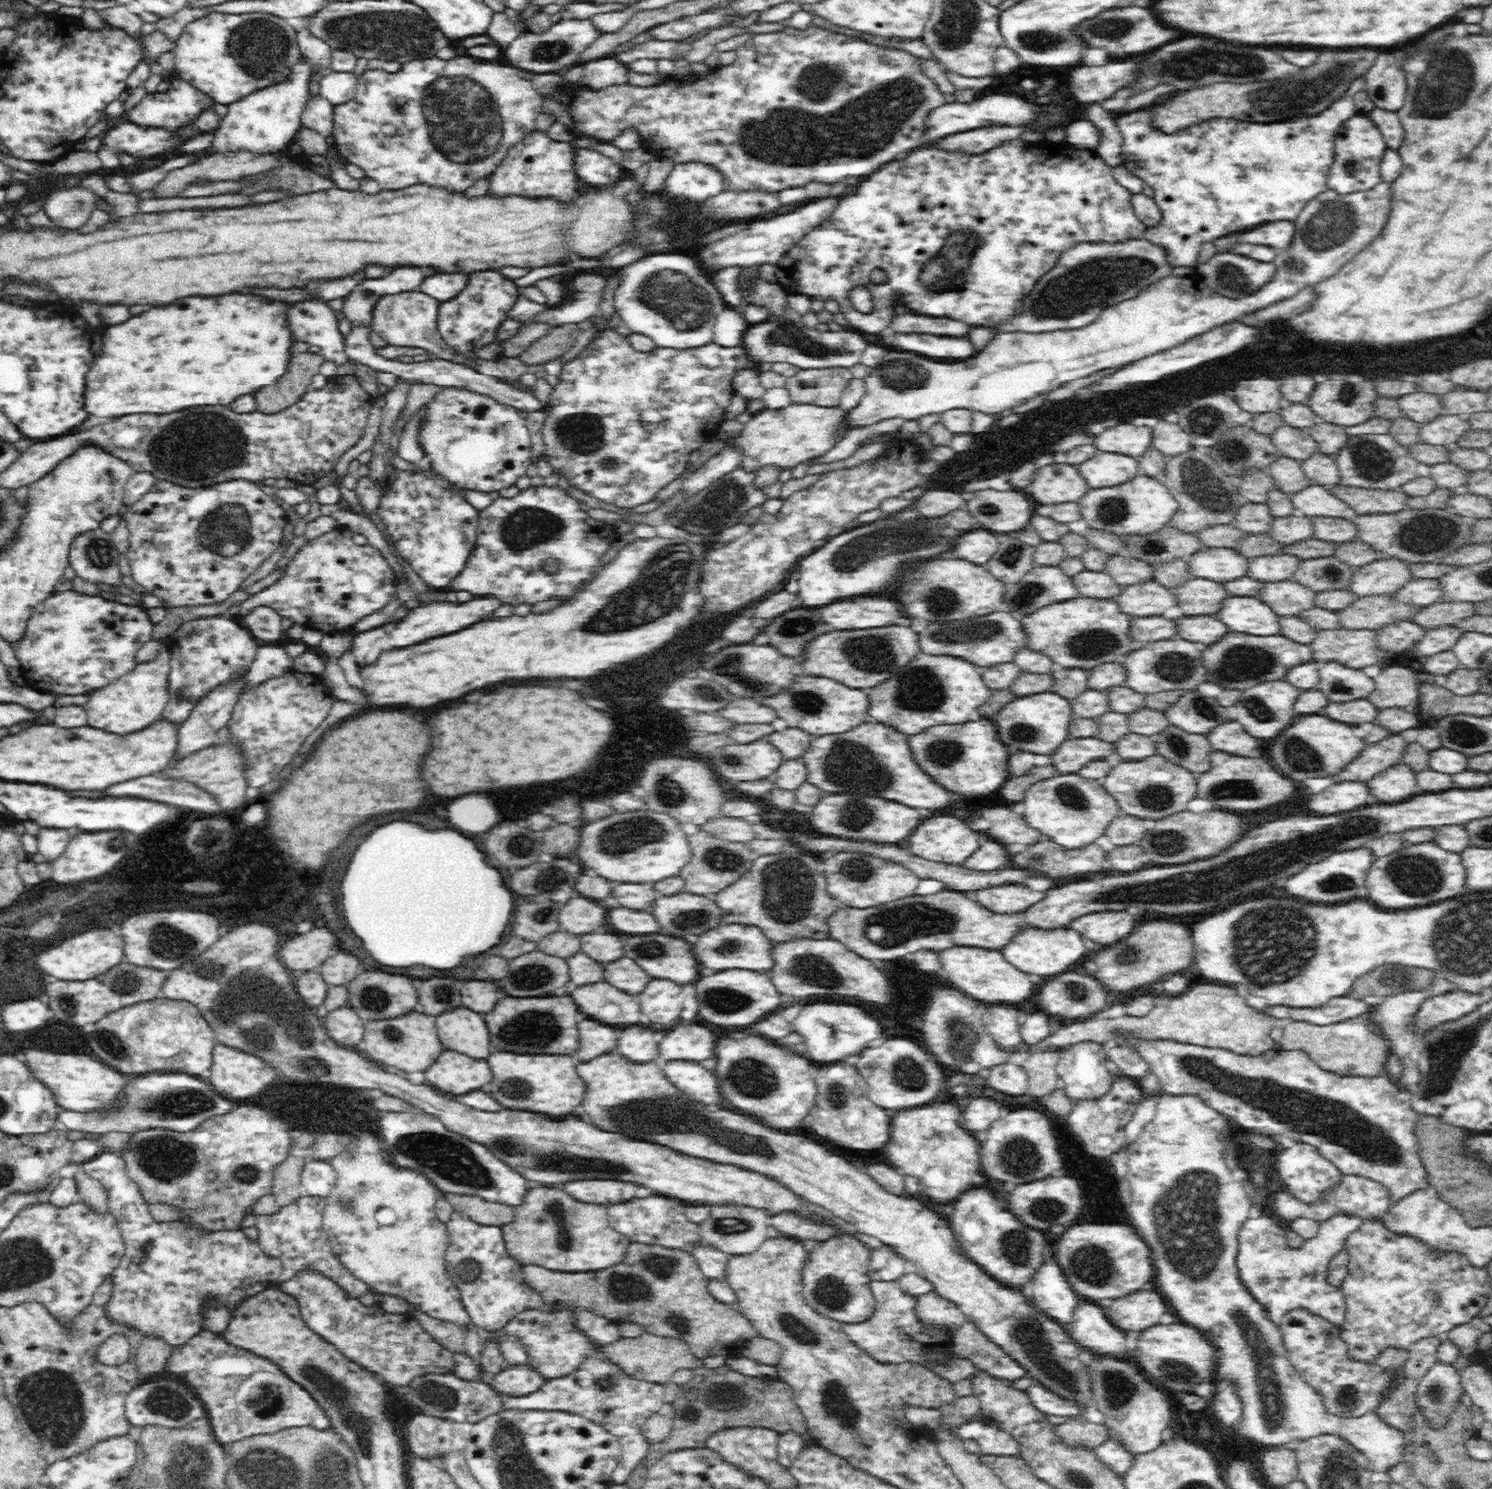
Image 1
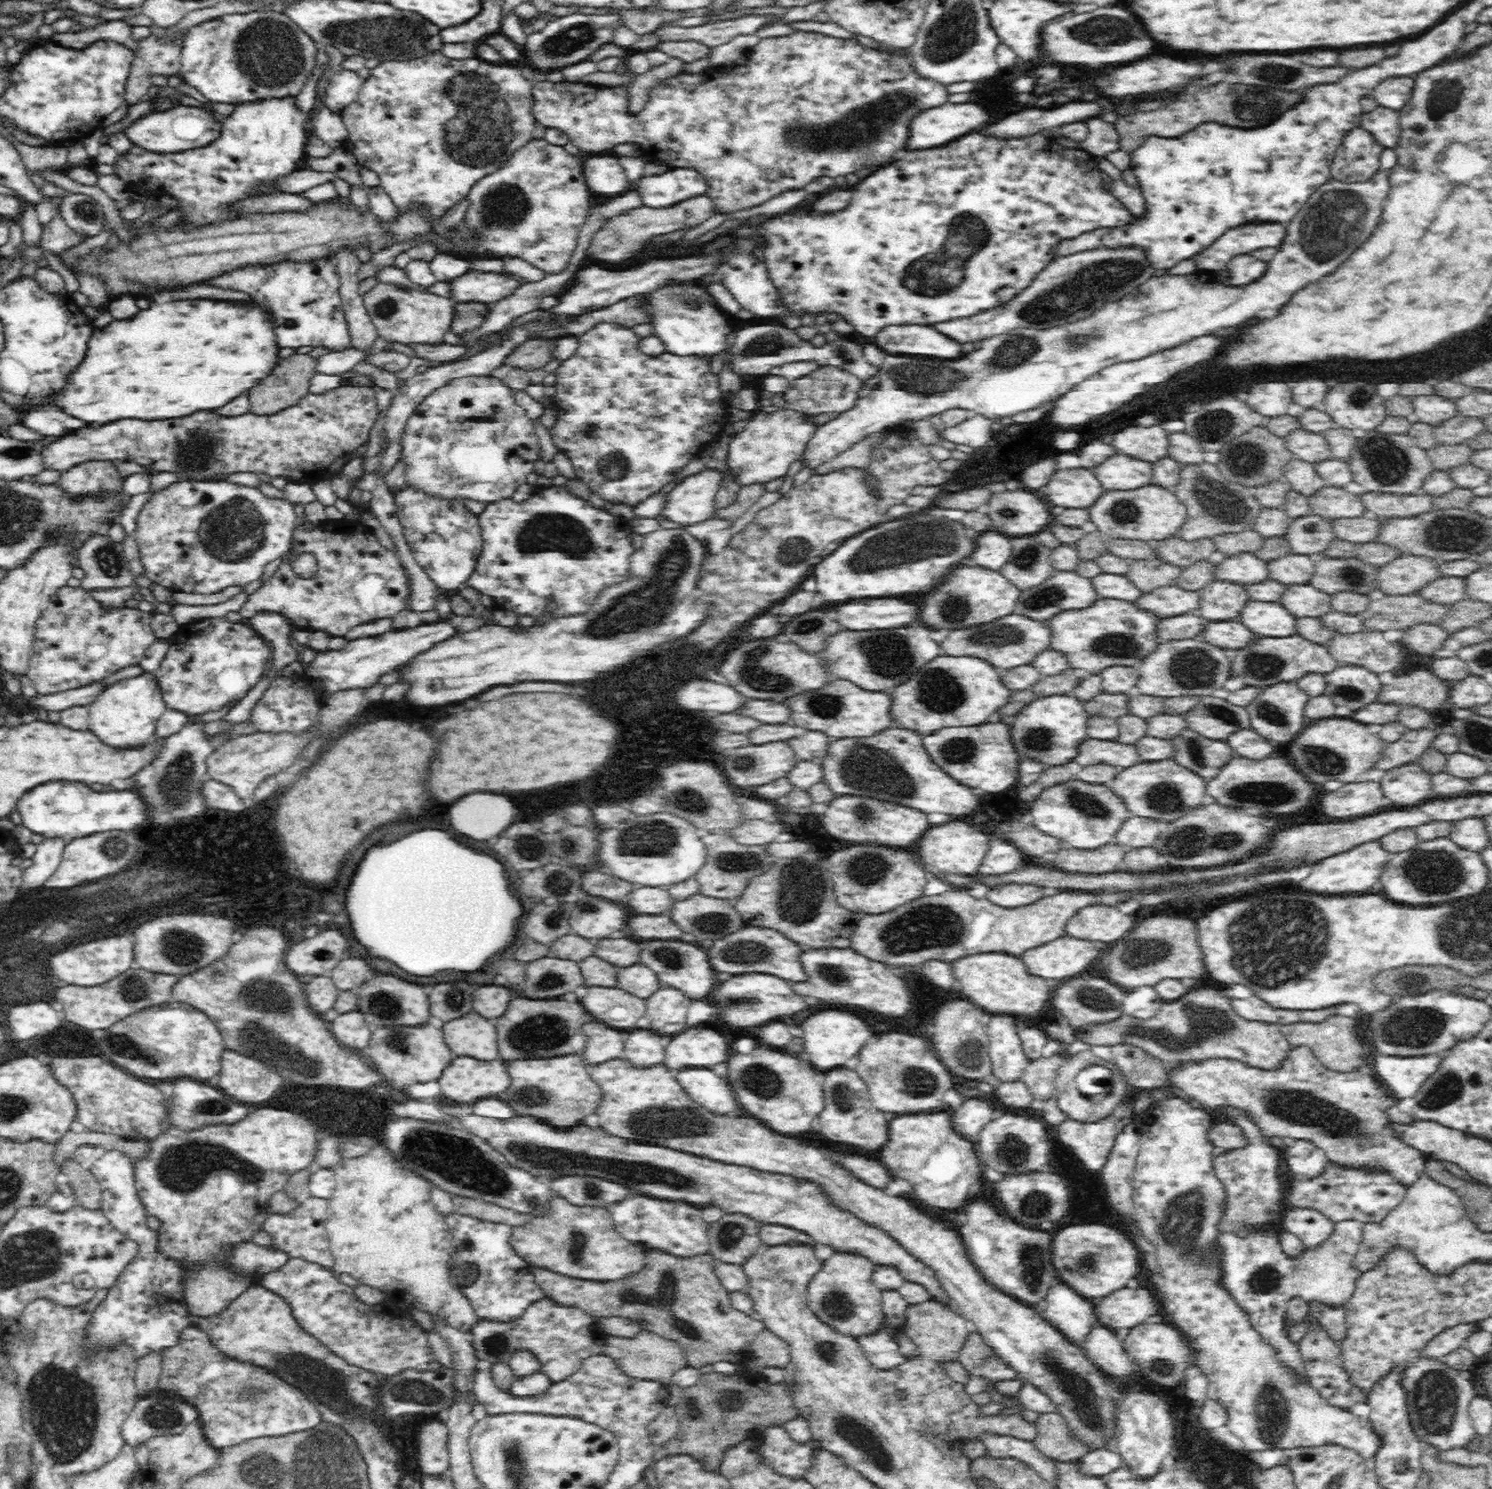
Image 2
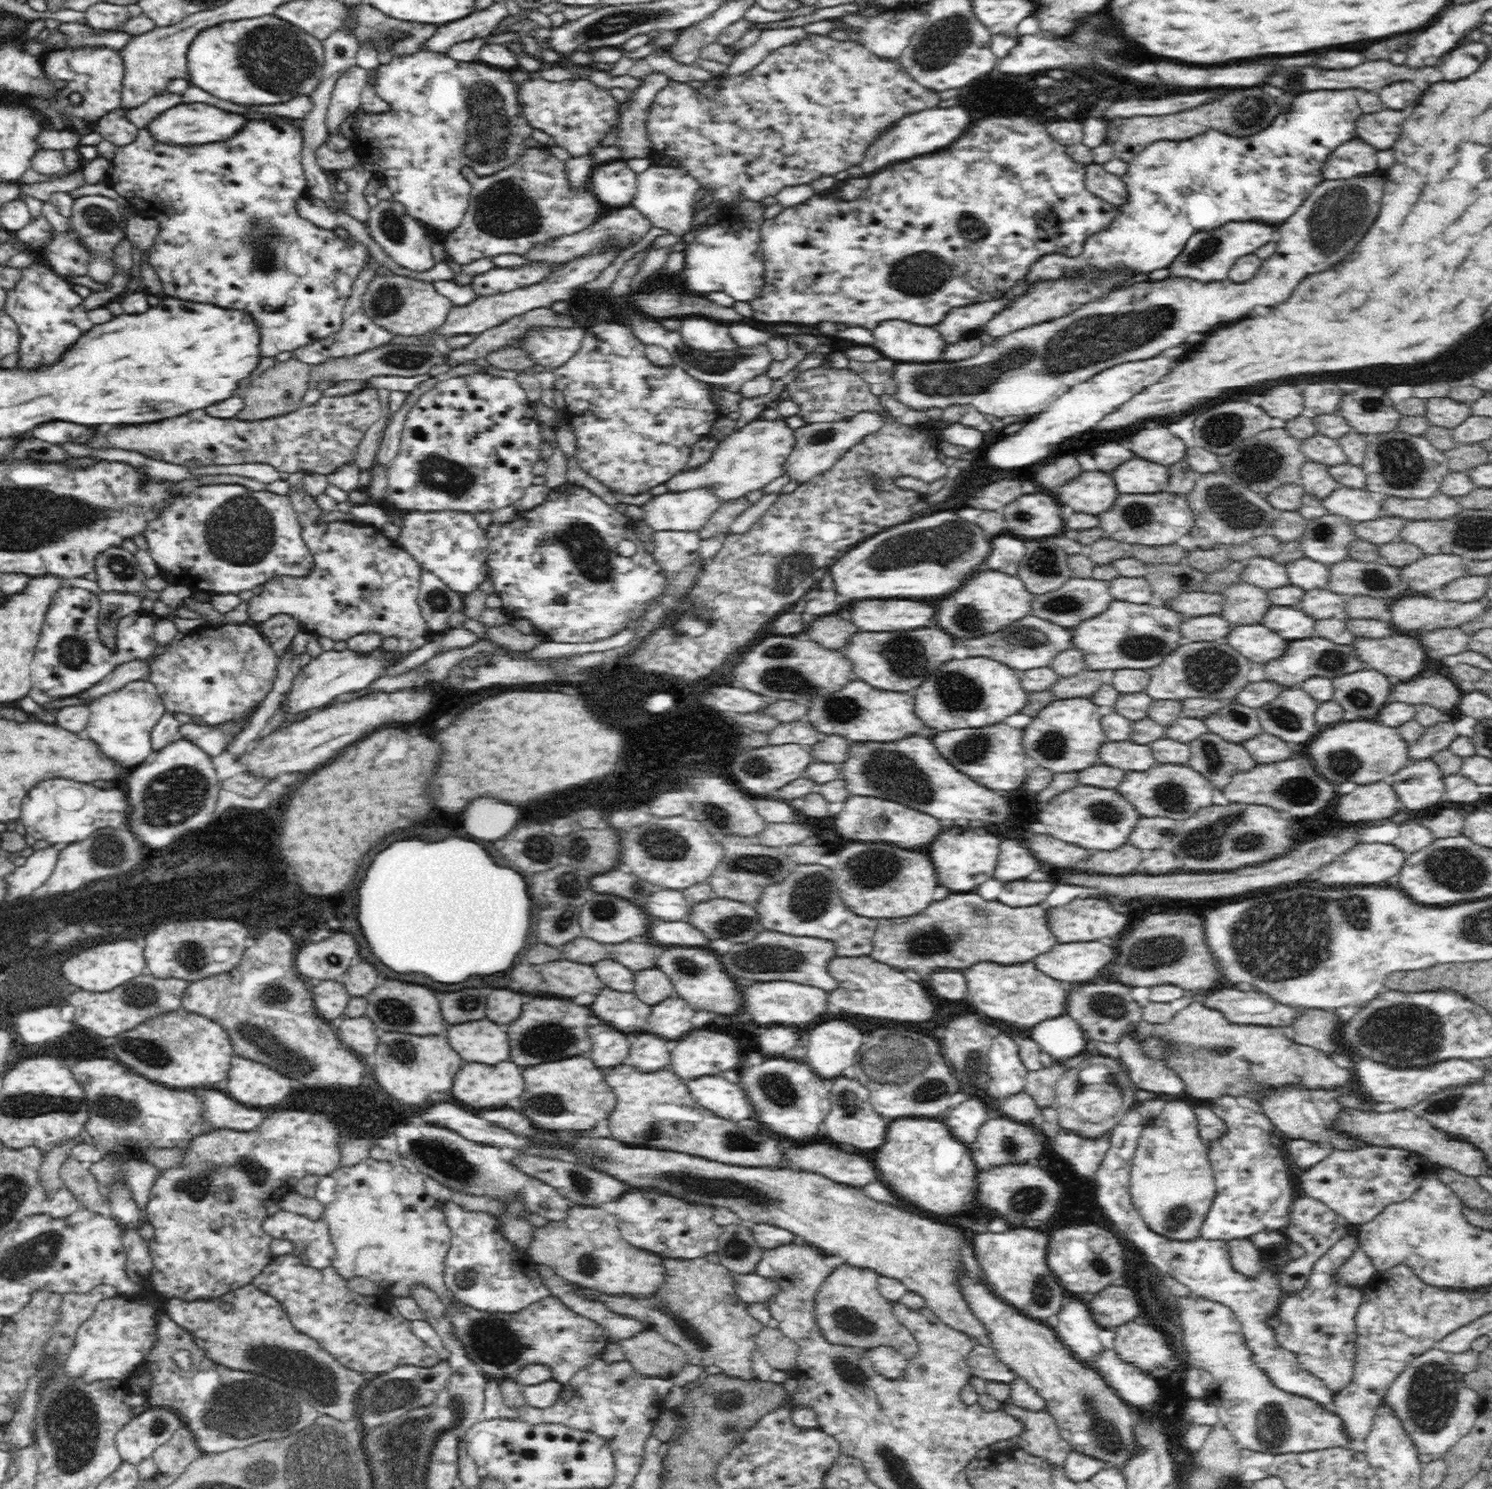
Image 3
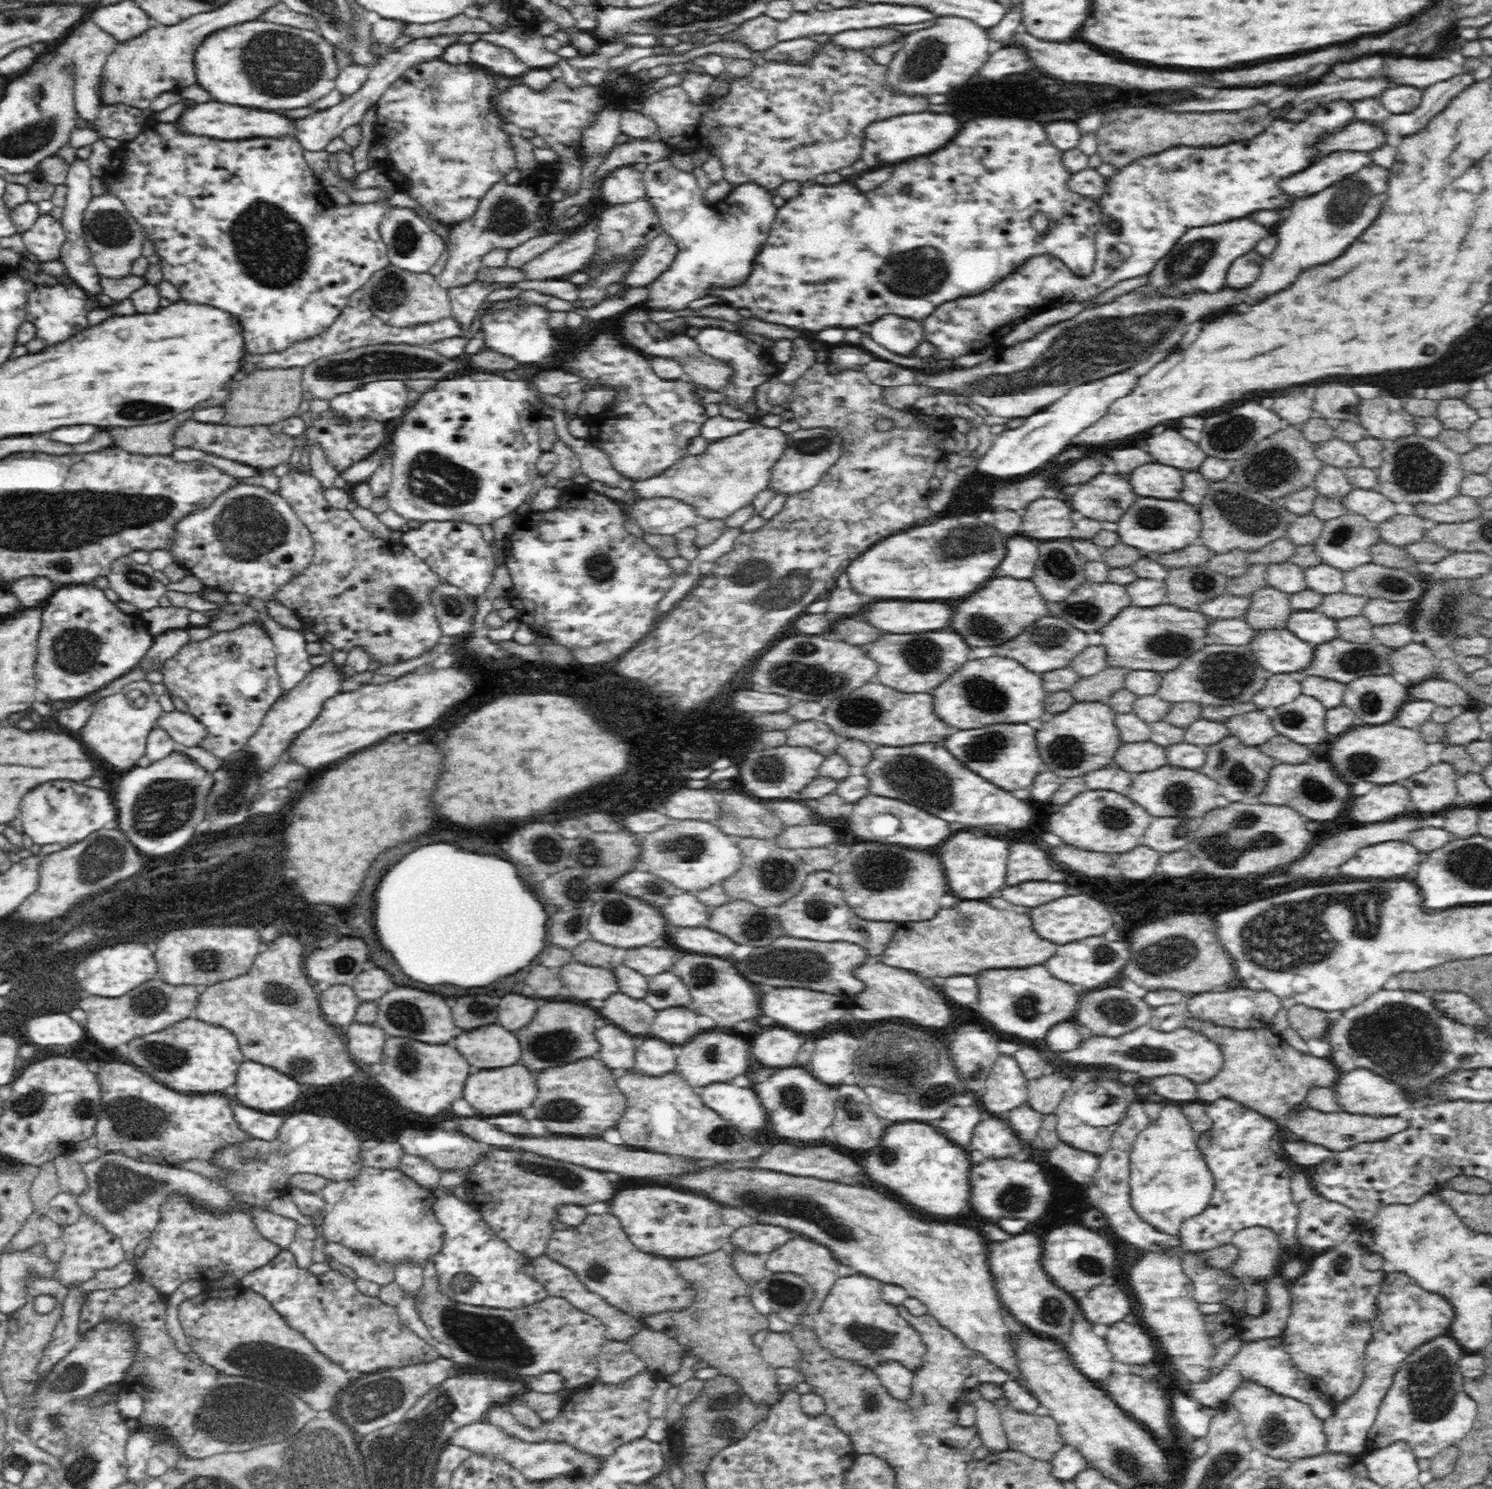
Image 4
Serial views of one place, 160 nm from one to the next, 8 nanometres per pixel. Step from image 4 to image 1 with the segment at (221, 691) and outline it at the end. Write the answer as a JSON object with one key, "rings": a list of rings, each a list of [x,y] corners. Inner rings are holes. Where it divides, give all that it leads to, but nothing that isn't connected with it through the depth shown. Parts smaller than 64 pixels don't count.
{"rings":[[[220,615],[186,621],[167,636],[164,642],[172,656],[169,660],[171,669],[168,675],[168,694],[193,702],[194,705],[220,686],[228,686],[245,678],[261,648],[248,629],[237,624],[231,617]]]}

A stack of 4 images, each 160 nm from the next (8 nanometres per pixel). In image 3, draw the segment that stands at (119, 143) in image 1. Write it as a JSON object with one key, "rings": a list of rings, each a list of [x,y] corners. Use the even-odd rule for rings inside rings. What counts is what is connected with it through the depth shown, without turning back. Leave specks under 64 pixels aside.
{"rings":[[[194,102],[194,104],[182,104],[166,110],[163,114],[156,117],[147,128],[152,131],[158,141],[167,143],[194,144],[194,143],[213,143],[224,142],[232,136],[236,136],[244,126],[252,122],[252,118],[236,112],[226,112],[210,104]]]}

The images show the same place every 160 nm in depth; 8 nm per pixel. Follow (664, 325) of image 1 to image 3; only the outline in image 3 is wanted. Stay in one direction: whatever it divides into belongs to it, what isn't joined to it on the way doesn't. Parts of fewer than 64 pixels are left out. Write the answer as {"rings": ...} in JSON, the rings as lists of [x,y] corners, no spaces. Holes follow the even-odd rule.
{"rings":[[[688,318],[682,324],[684,324],[682,336],[686,338],[690,347],[696,348],[696,350],[730,352],[730,350],[741,348],[740,344],[736,344],[732,340],[726,326],[718,326],[710,320],[698,320],[698,318]]]}

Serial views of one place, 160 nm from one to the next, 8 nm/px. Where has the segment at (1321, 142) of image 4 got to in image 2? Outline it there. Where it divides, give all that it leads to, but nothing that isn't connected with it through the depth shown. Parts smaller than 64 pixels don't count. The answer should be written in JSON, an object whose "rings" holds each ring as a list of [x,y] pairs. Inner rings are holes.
{"rings":[[[1380,106],[1368,113],[1363,112],[1358,121],[1359,127],[1370,133],[1384,149],[1392,149],[1400,144],[1401,115],[1398,112]]]}

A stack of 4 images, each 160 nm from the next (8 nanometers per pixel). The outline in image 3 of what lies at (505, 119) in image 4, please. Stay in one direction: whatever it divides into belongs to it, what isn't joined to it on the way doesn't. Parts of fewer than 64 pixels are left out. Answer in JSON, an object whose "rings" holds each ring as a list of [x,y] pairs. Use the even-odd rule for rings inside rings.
{"rings":[[[537,76],[517,84],[518,102],[522,117],[532,129],[541,130],[552,138],[558,148],[565,150],[571,158],[586,156],[601,142],[608,131],[619,129],[621,103],[608,89],[592,84],[588,79],[550,82]]]}

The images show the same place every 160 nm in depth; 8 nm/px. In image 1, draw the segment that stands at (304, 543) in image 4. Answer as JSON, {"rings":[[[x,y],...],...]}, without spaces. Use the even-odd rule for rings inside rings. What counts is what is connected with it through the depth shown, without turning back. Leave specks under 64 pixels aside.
{"rings":[[[158,481],[150,491],[127,506],[123,519],[130,532],[130,548],[125,556],[134,582],[158,597],[166,608],[219,604],[236,592],[250,574],[270,558],[280,546],[288,523],[286,511],[254,481],[220,482],[210,487],[186,488]]]}

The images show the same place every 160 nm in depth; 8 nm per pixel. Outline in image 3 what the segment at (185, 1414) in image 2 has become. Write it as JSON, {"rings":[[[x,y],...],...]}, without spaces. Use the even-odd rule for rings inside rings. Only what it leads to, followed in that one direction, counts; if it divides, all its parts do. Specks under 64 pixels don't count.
{"rings":[[[145,1407],[117,1435],[115,1446],[122,1461],[135,1467],[153,1457],[156,1448],[183,1427],[173,1411]]]}

